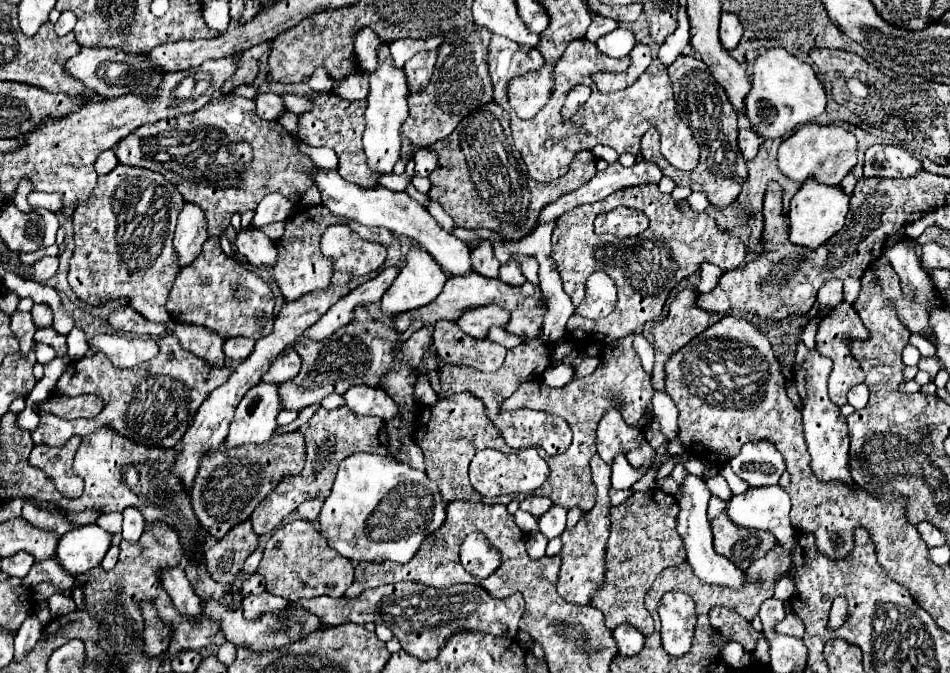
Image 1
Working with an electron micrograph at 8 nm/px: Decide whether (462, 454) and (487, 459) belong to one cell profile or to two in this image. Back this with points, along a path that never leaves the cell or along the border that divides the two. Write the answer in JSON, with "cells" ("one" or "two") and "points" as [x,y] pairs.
{"cells":"two","points":[[511,453],[503,453],[494,449],[480,450],[471,461],[469,479],[474,490],[482,494],[482,496],[500,497],[502,495],[515,495]]}

